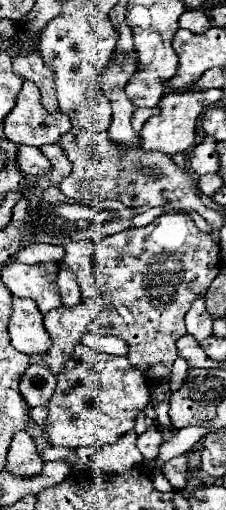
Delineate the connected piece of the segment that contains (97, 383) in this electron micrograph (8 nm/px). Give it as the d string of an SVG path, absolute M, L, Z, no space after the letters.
M78 344L72 352L72 358L66 362L64 372L58 374L56 392L48 402L48 420L44 426L44 434L48 436L52 446L64 446L64 448L80 448L80 446L92 446L102 448L104 444L114 444L122 434L130 432L134 428L136 416L146 404L150 402L150 388L144 376L128 364L128 358L124 356L110 356L104 352L98 352L90 346Z

